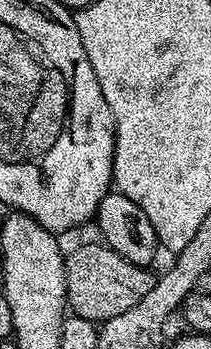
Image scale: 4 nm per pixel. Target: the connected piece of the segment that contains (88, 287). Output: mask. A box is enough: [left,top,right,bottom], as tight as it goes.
[64,241,154,323]

